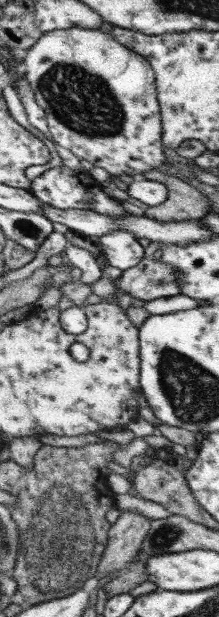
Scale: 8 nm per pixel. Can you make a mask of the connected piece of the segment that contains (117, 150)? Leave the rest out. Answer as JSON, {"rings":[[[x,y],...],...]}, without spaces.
{"rings":[[[83,28],[53,30],[52,32],[45,32],[38,40],[28,52],[23,54],[19,63],[30,88],[33,90],[36,102],[45,112],[48,128],[54,143],[72,151],[80,159],[86,159],[97,167],[103,167],[111,175],[119,176],[122,173],[126,173],[135,178],[140,178],[144,171],[161,169],[166,159],[163,152],[164,145],[162,144],[162,119],[160,116],[156,77],[149,62],[143,57],[139,57],[137,53],[130,51],[128,46],[120,45],[107,28],[99,30]]]}

